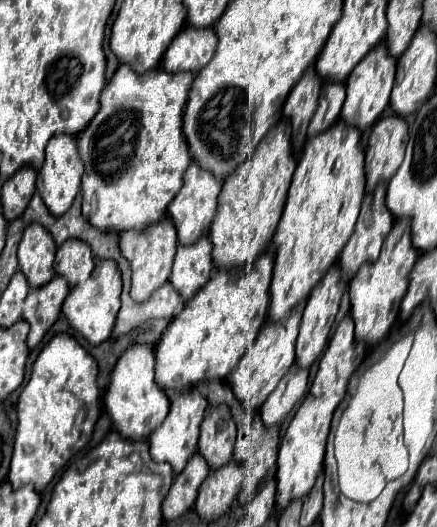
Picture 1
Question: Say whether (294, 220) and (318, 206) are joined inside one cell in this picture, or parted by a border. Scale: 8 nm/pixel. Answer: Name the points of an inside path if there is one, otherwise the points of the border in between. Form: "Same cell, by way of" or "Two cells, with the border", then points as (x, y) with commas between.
Same cell, by way of (306, 214)

